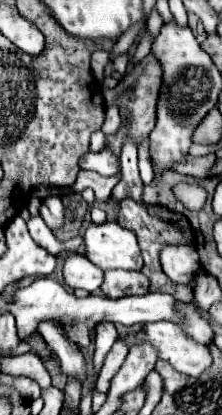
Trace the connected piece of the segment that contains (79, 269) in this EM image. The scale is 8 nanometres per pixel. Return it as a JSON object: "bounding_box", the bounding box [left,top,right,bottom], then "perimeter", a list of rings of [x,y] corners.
{"bounding_box":[64,253,104,293],"perimeter":[[[70,253],[64,261],[64,281],[72,289],[80,287],[92,293],[102,285],[104,271],[96,267],[92,261],[88,261],[88,257]]]}

